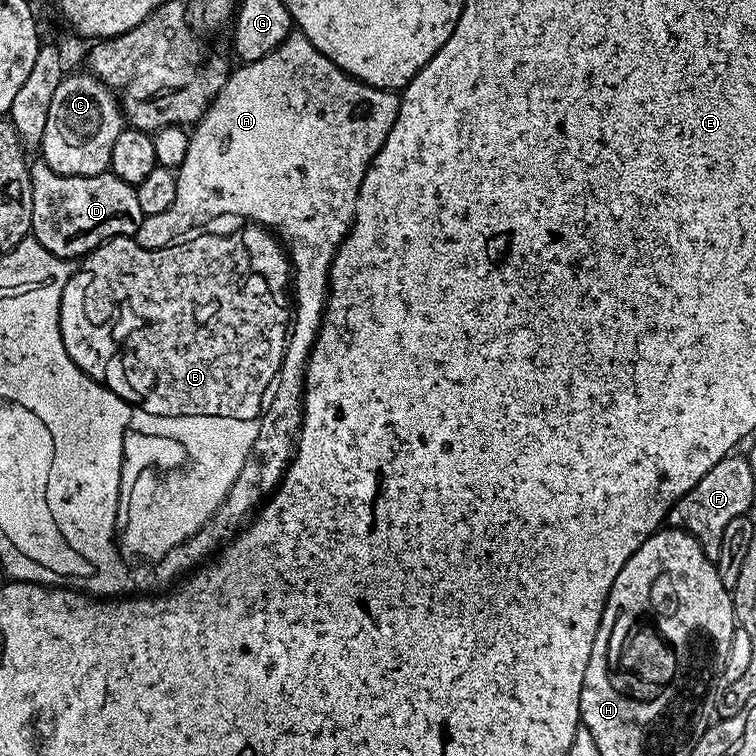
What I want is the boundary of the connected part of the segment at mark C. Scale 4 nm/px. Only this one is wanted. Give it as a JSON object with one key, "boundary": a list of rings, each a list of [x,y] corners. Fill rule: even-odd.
{"boundary":[[[84,72],[77,76],[65,75],[58,90],[54,90],[54,99],[50,101],[50,118],[46,118],[46,134],[39,146],[39,151],[44,152],[43,163],[63,176],[93,176],[109,171],[110,150],[114,150],[114,142],[122,127],[122,113],[113,89],[104,85],[97,76]]]}

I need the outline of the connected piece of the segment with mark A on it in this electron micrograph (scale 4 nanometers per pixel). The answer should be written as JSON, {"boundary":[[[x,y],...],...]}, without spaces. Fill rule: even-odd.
{"boundary":[[[298,30],[289,34],[266,58],[255,60],[249,64],[241,63],[240,69],[233,71],[228,77],[228,81],[222,86],[222,90],[216,95],[204,111],[202,119],[197,120],[191,129],[188,138],[188,149],[180,166],[176,172],[176,185],[178,194],[174,198],[174,203],[162,214],[146,216],[135,234],[138,246],[146,250],[157,249],[158,246],[170,246],[171,240],[191,237],[193,235],[196,220],[208,220],[212,212],[237,212],[240,216],[245,216],[245,221],[261,225],[271,230],[276,239],[284,245],[284,250],[288,254],[288,262],[294,275],[290,280],[290,288],[294,293],[294,304],[325,304],[328,298],[328,271],[332,265],[334,254],[338,246],[348,236],[348,231],[352,229],[352,219],[356,213],[356,199],[358,190],[362,186],[362,178],[370,166],[370,162],[378,154],[382,142],[386,142],[386,134],[390,134],[390,126],[394,126],[394,118],[400,109],[400,96],[395,91],[387,88],[375,88],[369,84],[364,84],[361,80],[355,80],[353,76],[347,76],[326,54],[322,54]]]}

